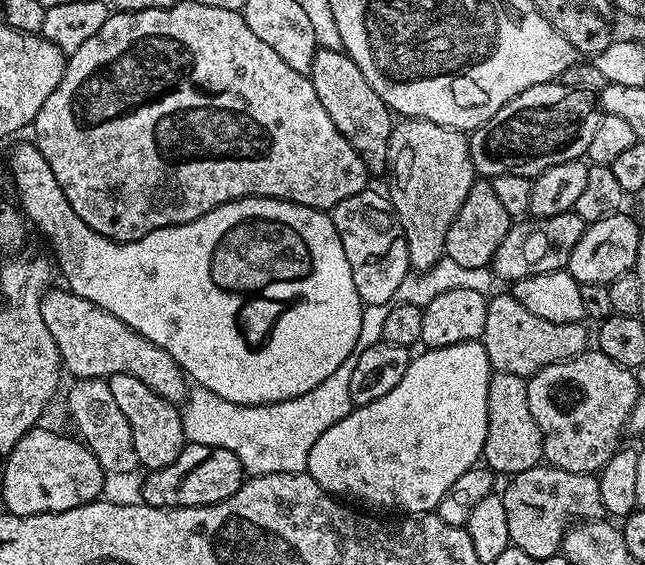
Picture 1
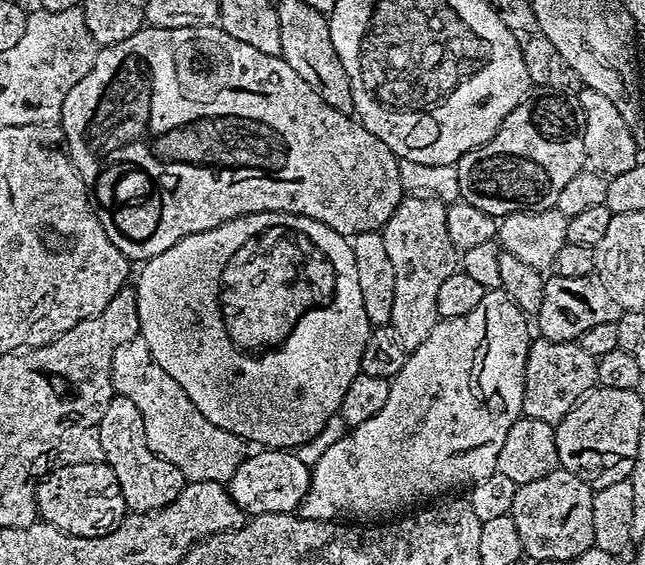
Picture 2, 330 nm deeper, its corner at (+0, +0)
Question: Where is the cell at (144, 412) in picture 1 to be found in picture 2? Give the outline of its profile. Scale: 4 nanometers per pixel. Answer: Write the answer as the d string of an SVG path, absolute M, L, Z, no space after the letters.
M113 395L98 427L104 451L103 463L114 470L116 488L124 495L124 504L129 513L156 511L182 494L186 483L182 470L152 453L146 442L142 414L138 414L138 406L134 406L130 398Z

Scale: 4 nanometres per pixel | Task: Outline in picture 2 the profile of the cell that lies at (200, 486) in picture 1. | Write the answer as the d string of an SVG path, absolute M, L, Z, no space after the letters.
M256 450L253 454L245 455L244 460L234 470L234 474L226 481L226 487L230 498L249 517L257 516L263 512L296 512L303 504L309 488L312 486L312 473L309 465L304 465L304 460L292 450Z

